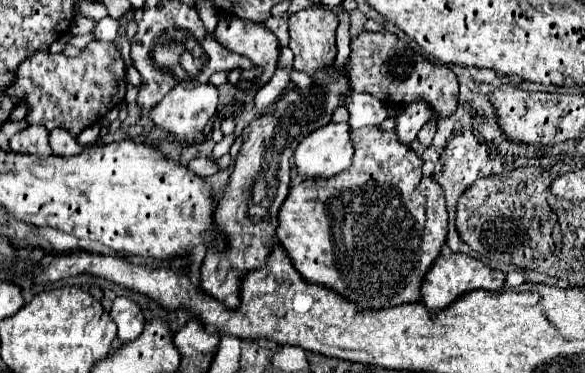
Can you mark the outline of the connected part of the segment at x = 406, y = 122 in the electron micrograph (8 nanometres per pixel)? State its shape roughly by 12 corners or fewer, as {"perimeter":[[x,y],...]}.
{"perimeter":[[416,99],[396,117],[398,139],[410,145],[434,109]]}

